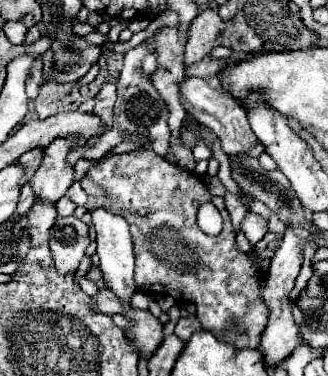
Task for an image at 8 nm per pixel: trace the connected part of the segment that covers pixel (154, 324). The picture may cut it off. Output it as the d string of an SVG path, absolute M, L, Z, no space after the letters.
M126 310L124 314L134 322L134 328L130 332L126 332L128 338L136 346L138 354L142 354L144 358L150 358L152 352L156 350L156 346L160 346L160 342L164 340L164 336L162 336L162 324L150 312Z

